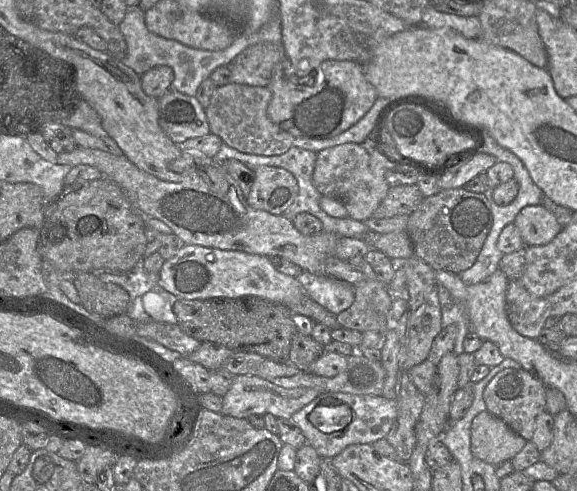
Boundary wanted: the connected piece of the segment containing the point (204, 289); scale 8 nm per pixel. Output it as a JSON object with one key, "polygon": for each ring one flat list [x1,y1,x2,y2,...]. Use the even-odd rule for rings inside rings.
{"polygon":[[186,244,174,257,165,260,159,271,159,284,178,298,188,300,256,296,289,304,306,296,298,279,279,272,266,256,200,245]]}

